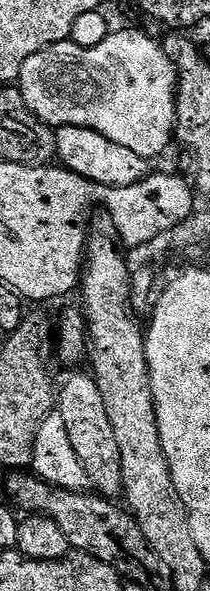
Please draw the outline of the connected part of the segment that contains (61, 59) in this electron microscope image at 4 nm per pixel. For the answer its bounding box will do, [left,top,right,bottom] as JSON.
[19,29,177,159]

